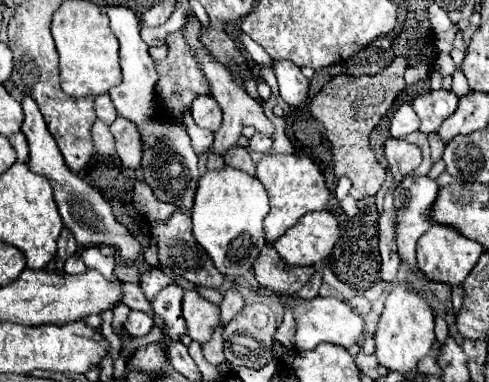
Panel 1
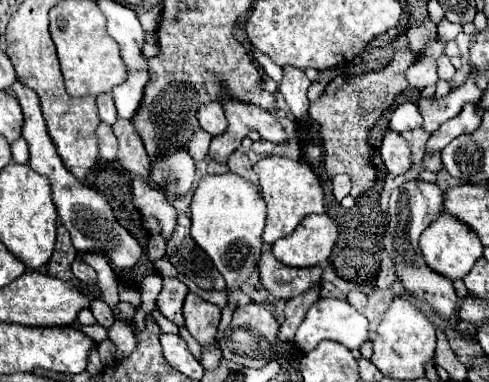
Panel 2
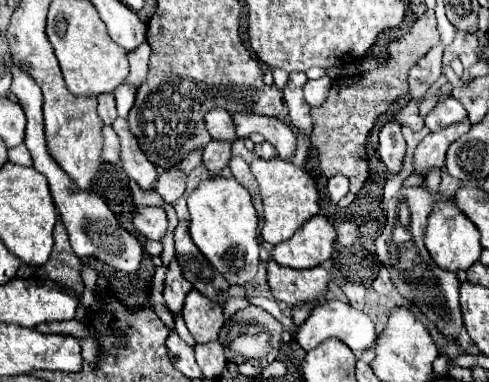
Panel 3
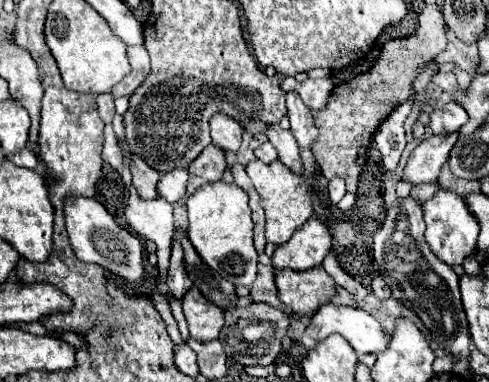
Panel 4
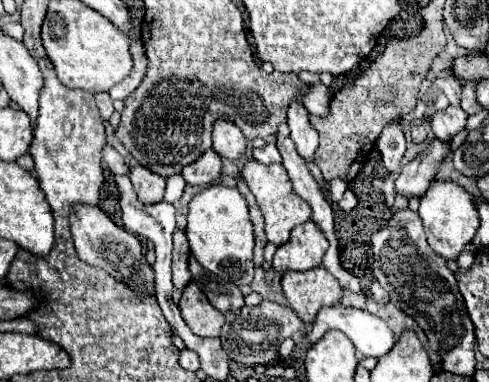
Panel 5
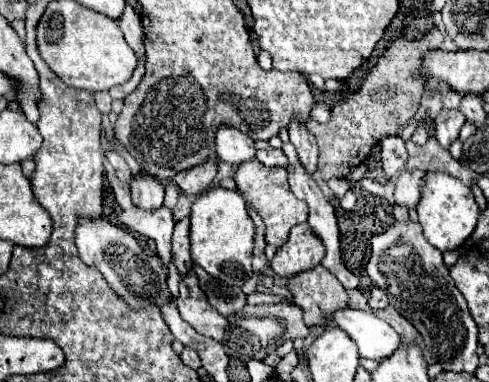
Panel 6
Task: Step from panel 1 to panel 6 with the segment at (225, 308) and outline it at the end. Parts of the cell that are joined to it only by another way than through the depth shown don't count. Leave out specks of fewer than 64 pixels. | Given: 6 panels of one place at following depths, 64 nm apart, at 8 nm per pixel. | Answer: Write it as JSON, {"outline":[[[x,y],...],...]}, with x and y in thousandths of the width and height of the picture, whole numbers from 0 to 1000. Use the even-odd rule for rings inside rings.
{"outline":[[[429,492],[401,518],[389,560],[389,660],[401,696],[413,696],[442,733],[495,749],[515,723],[515,639],[519,581],[483,497]]]}

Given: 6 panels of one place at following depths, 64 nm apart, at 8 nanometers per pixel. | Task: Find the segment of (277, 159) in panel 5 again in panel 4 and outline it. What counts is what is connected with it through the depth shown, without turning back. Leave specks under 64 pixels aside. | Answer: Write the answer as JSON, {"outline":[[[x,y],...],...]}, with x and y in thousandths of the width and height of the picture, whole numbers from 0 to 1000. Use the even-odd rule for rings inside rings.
{"outline":[[[540,372],[540,377],[532,377],[524,393],[519,393],[519,408],[528,414],[528,419],[536,419],[536,424],[560,424],[560,419],[569,419],[569,398],[564,398],[564,387],[552,377],[552,372]]]}

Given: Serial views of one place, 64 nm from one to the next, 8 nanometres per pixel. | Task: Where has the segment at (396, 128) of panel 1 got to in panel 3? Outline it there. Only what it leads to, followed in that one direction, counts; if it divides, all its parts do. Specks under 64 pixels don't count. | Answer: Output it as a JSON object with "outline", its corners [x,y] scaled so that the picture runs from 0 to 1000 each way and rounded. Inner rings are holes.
{"outline":[[[838,267],[834,277],[810,288],[806,304],[814,309],[818,325],[830,325],[849,343],[857,343],[869,330],[867,314],[855,304],[855,267]]]}

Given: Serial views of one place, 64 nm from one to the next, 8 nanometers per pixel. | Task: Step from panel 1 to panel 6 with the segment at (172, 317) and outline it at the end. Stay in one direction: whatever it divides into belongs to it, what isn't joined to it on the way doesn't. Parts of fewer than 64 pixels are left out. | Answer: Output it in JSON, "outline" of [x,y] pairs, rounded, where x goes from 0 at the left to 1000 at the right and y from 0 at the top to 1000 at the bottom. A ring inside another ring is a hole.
{"outline":[[[389,571],[364,576],[356,592],[356,618],[352,618],[352,660],[356,660],[356,691],[364,696],[368,723],[376,723],[376,712],[393,696],[384,607],[389,607]]]}

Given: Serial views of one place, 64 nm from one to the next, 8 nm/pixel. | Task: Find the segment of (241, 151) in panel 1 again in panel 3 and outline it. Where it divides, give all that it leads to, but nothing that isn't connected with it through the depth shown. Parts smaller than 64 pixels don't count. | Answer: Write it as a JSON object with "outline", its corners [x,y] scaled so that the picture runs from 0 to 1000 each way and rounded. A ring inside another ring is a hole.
{"outline":[[[474,414],[470,419],[470,445],[474,445],[474,461],[511,503],[515,513],[515,529],[519,529],[519,545],[524,545],[524,560],[532,571],[528,581],[528,639],[536,639],[536,592],[540,592],[540,555],[536,555],[536,524],[532,524],[532,503],[528,503],[528,482],[519,471],[519,461],[511,455],[511,435],[495,419],[495,414]]]}

